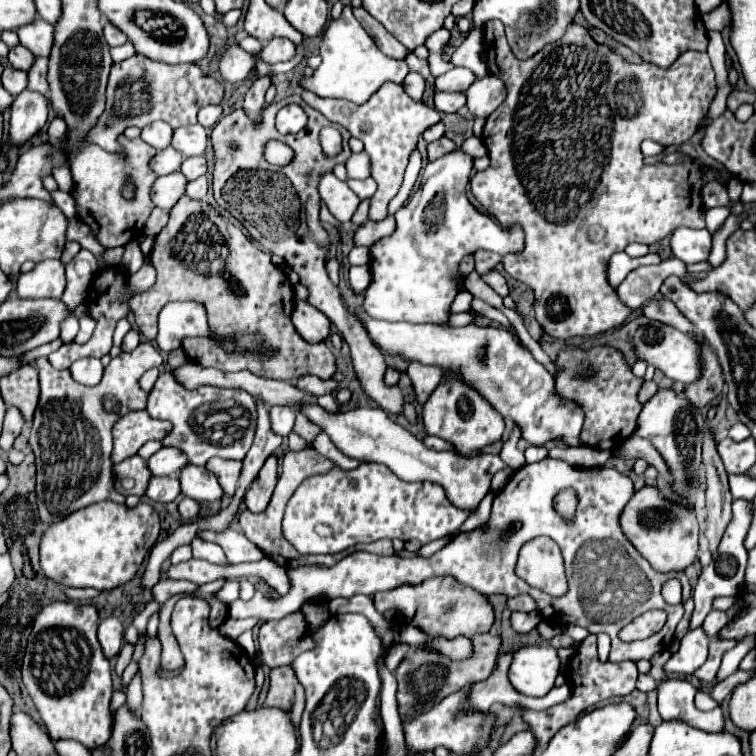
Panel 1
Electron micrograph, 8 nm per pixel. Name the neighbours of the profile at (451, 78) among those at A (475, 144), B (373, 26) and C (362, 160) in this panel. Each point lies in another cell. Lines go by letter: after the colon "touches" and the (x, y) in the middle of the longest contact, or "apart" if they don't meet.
A: apart
B: apart
C: apart

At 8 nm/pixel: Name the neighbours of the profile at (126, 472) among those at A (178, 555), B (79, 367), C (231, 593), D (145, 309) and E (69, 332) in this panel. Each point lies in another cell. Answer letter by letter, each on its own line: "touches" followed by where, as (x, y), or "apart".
A: apart
B: apart
C: apart
D: apart
E: apart

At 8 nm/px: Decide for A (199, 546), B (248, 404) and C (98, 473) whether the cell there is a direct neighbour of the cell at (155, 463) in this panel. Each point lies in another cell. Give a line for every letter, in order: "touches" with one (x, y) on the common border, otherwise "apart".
A: apart
B: touches (179, 449)
C: apart

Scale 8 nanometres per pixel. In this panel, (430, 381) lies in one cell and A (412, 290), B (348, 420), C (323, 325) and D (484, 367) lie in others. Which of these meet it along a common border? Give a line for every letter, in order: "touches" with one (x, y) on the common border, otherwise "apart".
A: apart
B: apart
C: apart
D: touches (430, 364)

